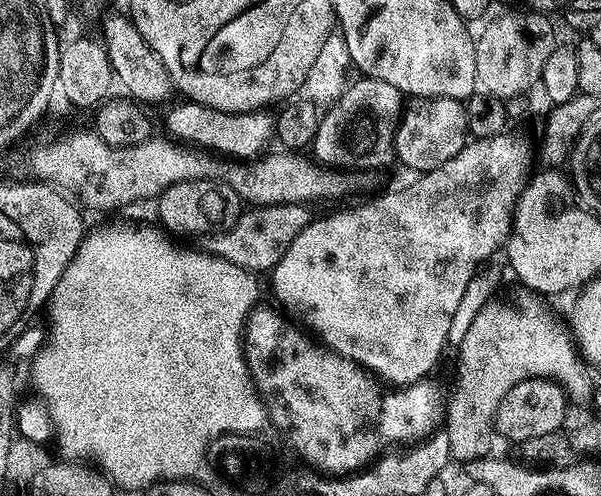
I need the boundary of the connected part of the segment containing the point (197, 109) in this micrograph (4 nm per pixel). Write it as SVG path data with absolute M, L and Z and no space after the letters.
M182 104L186 105L180 106L175 113L167 117L167 130L165 129L171 138L179 142L191 143L193 146L203 147L205 150L234 159L254 159L267 152L266 144L274 137L274 117L269 112L225 113L208 109L204 105Z

